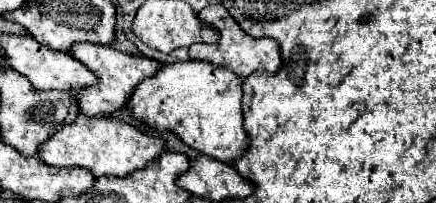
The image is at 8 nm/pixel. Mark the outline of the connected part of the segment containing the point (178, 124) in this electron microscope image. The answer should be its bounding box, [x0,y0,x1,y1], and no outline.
[127,60,249,164]

